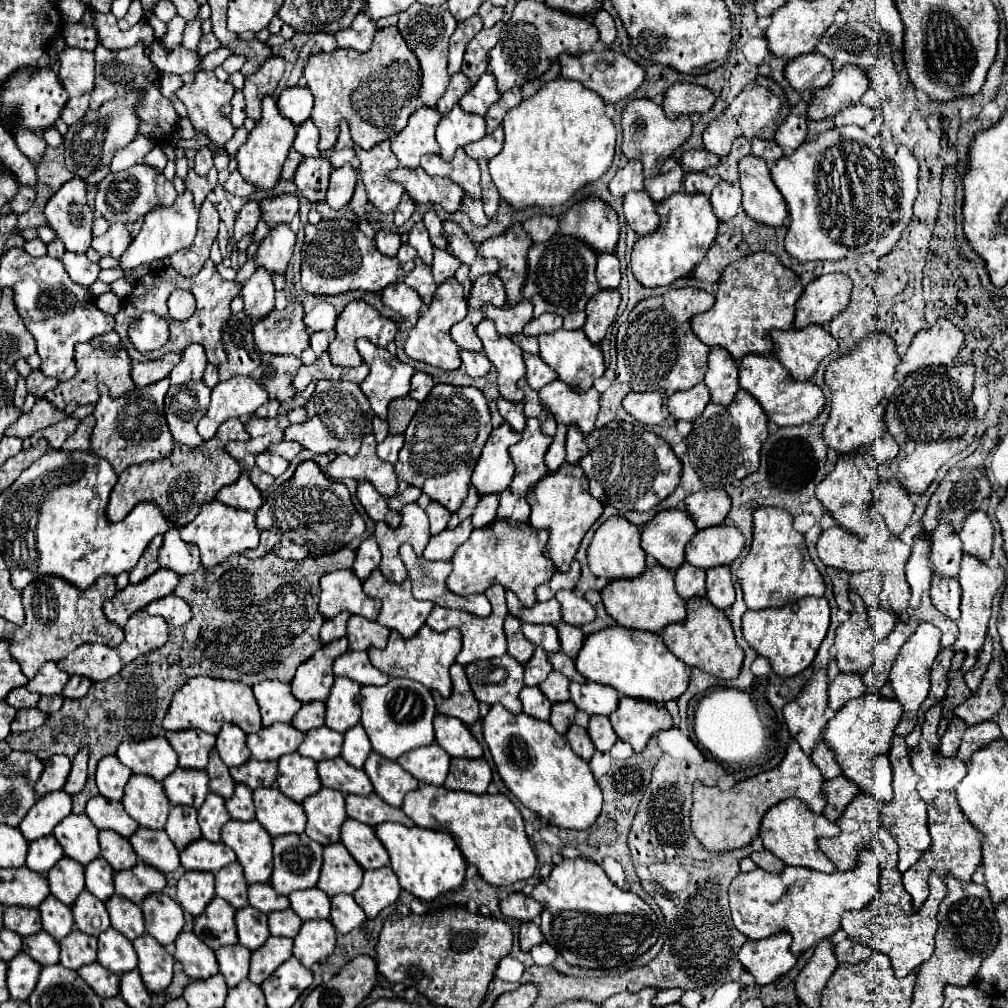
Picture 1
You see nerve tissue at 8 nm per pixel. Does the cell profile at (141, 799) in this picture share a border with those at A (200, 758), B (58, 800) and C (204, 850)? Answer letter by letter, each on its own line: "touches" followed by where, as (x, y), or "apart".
A: apart
B: apart
C: apart

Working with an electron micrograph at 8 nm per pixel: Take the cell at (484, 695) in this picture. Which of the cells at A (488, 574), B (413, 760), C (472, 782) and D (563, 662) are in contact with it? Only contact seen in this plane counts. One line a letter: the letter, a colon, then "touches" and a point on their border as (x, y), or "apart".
A: apart
B: apart
C: apart
D: apart

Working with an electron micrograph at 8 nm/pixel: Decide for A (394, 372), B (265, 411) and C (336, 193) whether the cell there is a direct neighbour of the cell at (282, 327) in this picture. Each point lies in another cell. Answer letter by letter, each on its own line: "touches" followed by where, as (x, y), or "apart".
A: apart
B: apart
C: apart

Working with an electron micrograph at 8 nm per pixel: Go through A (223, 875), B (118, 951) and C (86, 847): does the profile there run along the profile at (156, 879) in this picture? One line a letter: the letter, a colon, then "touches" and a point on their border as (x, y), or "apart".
A: apart
B: apart
C: apart

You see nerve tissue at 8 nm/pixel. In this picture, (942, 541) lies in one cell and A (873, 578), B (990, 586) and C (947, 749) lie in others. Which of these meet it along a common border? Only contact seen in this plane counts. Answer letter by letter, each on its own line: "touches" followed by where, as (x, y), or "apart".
A: apart
B: touches (959, 565)
C: apart

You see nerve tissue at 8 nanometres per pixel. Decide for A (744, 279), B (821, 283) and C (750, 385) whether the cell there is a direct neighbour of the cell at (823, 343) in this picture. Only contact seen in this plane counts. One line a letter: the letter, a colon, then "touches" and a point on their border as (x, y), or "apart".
A: touches (771, 337)
B: touches (809, 325)
C: touches (788, 371)

